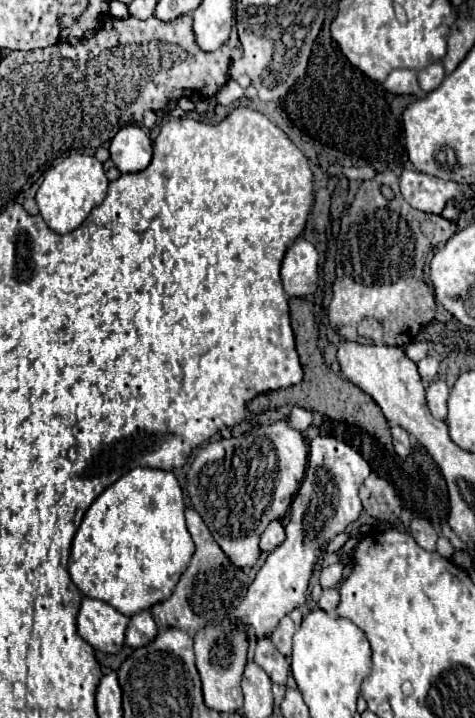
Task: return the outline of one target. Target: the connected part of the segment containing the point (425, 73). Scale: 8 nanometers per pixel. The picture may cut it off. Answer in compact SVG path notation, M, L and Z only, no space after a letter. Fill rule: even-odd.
M433 62L433 64L429 64L427 68L419 70L419 72L417 72L417 78L419 78L421 90L423 90L423 92L431 92L431 90L439 88L439 84L443 82L445 70L443 70L443 66L441 66L439 62Z

